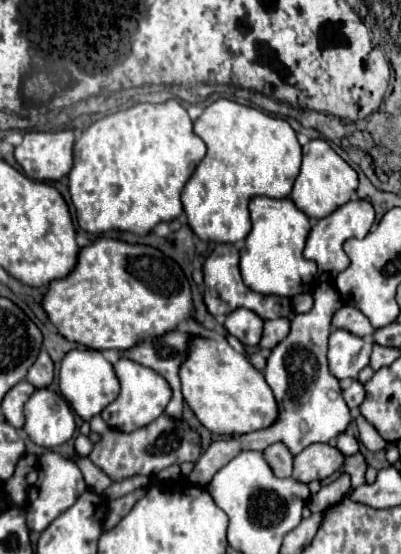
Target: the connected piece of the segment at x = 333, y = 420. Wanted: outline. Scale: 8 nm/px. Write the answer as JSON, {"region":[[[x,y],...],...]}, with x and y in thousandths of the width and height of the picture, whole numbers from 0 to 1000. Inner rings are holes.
{"region":[[[798,511],[798,518],[783,525],[778,561],[728,572],[728,590],[723,590],[718,608],[698,616],[678,630],[678,641],[668,644],[658,677],[693,724],[693,738],[698,738],[693,760],[668,774],[579,789],[574,796],[529,800],[489,832],[484,850],[464,861],[479,875],[514,879],[529,868],[529,857],[539,857],[549,843],[559,843],[579,825],[589,825],[608,810],[658,814],[678,800],[708,800],[728,821],[743,821],[768,803],[818,800],[823,792],[863,778],[873,764],[873,742],[853,720],[853,702],[843,695],[843,684],[823,677],[818,652],[813,652],[823,579],[828,579],[833,561],[848,551],[853,551],[853,540],[843,525],[823,518],[818,511]]]}

